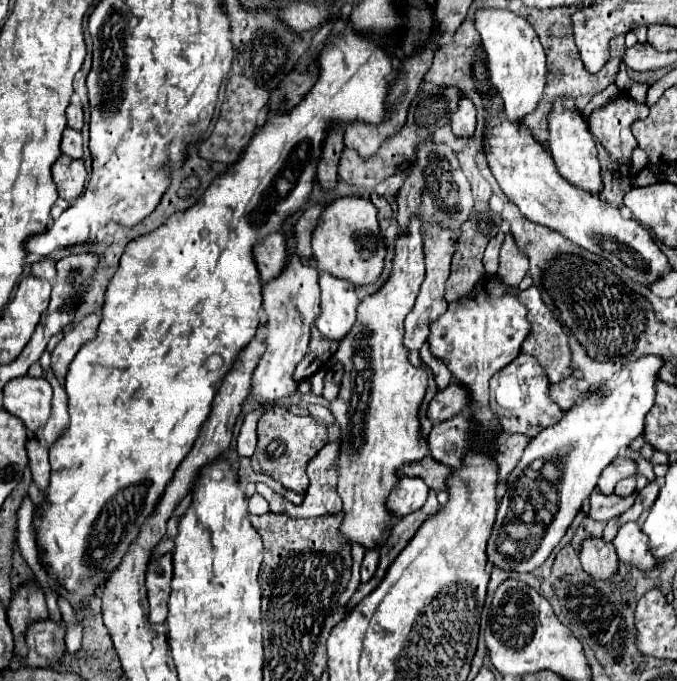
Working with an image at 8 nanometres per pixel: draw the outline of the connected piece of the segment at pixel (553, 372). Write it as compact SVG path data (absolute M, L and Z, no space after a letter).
M530 287L526 291L518 291L518 299L522 303L526 303L526 307L528 307L528 321L532 325L530 337L522 345L522 353L534 355L540 361L540 365L544 367L550 383L558 383L558 381L570 377L572 375L572 367L570 367L570 363L572 363L572 351L570 351L570 345L568 345L566 329L556 319L556 315L552 313L552 309L542 301L542 295L540 295L540 291L536 287Z

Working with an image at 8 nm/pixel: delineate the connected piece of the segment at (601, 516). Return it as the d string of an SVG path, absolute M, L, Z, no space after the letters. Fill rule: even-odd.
M594 491L590 495L588 517L596 521L608 521L612 517L618 517L626 509L630 509L630 505L634 505L634 499L636 499L636 493L632 493L630 497L616 497L616 495L602 495Z

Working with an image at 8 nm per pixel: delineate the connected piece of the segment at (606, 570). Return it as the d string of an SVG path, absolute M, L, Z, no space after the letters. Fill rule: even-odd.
M586 537L580 549L582 569L596 579L610 579L618 567L618 555L612 543L602 537Z

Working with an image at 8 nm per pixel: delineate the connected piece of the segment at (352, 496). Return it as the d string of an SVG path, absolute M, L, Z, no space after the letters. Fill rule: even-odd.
M412 217L408 233L400 231L388 281L358 305L354 333L340 343L336 361L344 365L344 377L338 397L330 411L342 429L342 449L338 457L338 495L344 501L344 521L340 533L358 541L366 549L384 543L392 531L392 515L384 503L396 487L396 469L404 461L416 461L428 455L428 445L420 437L418 407L426 393L426 371L408 363L408 351L402 347L404 319L414 307L422 285L424 251L420 219Z

